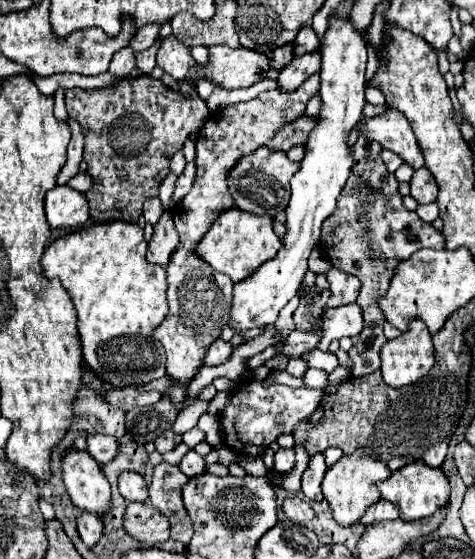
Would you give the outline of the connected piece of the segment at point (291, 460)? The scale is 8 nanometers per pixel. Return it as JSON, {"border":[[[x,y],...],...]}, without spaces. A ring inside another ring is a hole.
{"border":[[[279,448],[279,450],[275,452],[275,464],[273,464],[273,468],[275,468],[277,472],[289,472],[289,470],[293,468],[293,464],[295,464],[295,452],[293,452],[293,450],[283,450],[283,448]]]}

